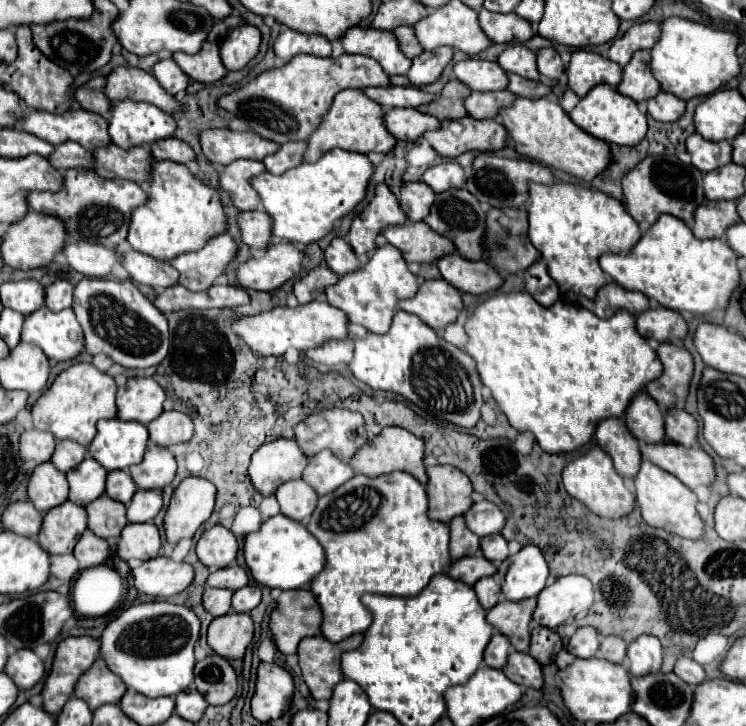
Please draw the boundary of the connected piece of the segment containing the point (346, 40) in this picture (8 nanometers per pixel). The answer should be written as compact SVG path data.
M352 26L340 38L346 54L364 54L374 58L388 76L406 74L410 60L400 52L396 36L392 32L382 32L374 28Z

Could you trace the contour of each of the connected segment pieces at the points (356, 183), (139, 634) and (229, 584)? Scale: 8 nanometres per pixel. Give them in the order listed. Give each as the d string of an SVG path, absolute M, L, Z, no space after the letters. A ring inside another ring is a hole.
M334 148L314 164L302 162L280 176L262 172L254 176L250 184L258 192L262 208L272 220L272 234L276 238L306 246L326 236L336 220L356 208L366 194L372 170L374 168L364 154Z
M146 602L124 610L102 632L102 658L128 688L150 696L176 696L194 680L194 646L200 636L198 616L170 602Z
M230 564L226 568L214 570L208 576L208 586L212 588L228 588L228 590L240 590L242 586L248 584L248 574L244 568L240 568L238 564Z

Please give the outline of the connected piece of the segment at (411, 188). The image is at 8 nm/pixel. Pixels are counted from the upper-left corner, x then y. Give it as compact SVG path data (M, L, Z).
M404 182L402 184L402 196L400 196L400 208L412 222L420 222L424 216L428 216L428 210L434 202L434 190L424 182Z

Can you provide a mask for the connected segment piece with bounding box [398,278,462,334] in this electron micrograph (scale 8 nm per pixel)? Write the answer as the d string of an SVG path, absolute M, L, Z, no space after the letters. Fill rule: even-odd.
M426 280L420 284L418 294L412 298L400 300L400 310L416 314L422 318L434 332L442 334L444 326L450 322L456 322L460 310L462 310L462 298L460 290L450 286L446 280Z

